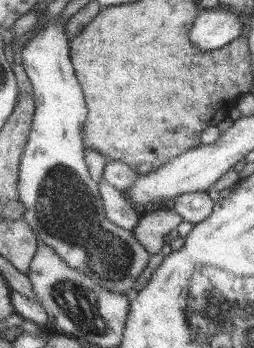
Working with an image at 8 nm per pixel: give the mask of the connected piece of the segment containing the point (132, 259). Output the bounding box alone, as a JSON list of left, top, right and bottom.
[16,24,148,295]

